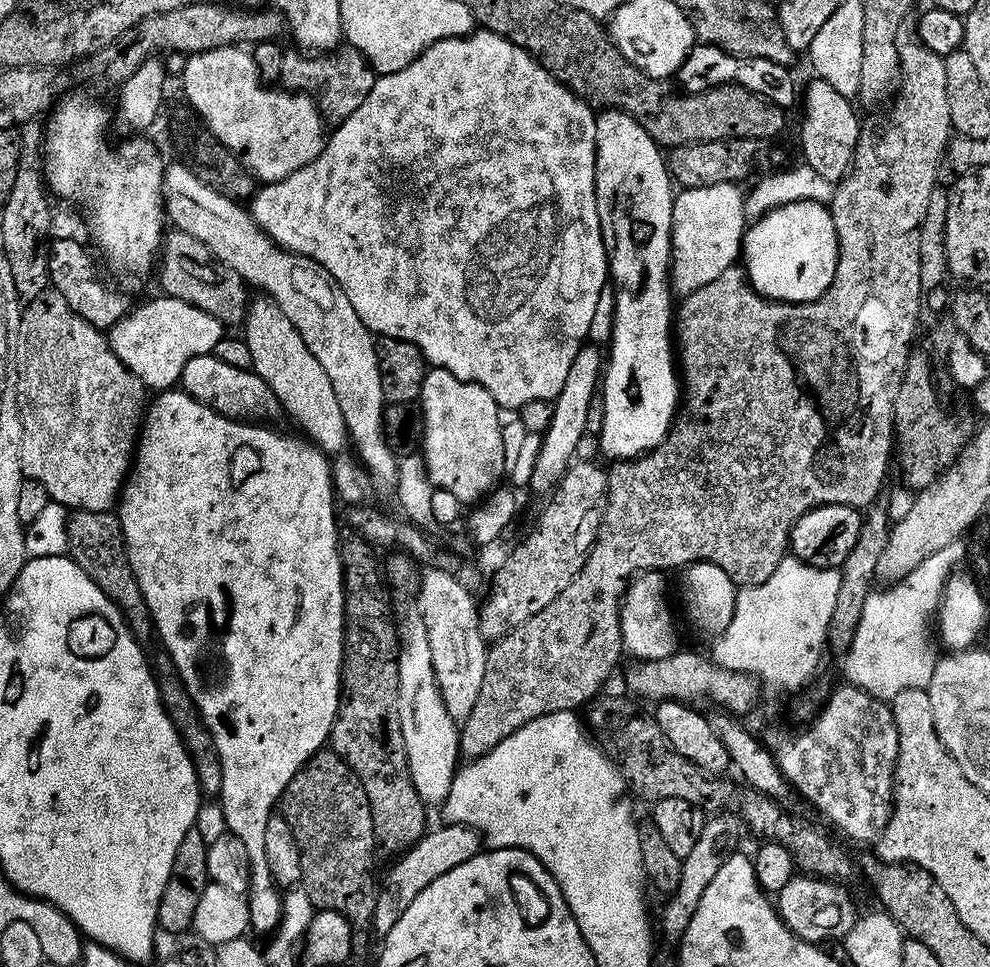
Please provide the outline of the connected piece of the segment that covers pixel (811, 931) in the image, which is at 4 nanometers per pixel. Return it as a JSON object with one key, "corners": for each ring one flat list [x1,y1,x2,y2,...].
{"corners":[[807,874,797,875,778,894,778,911,788,928,808,944,820,946,825,943,823,940,843,941,850,930,854,930,858,919,856,904,844,888,847,887,840,882,817,880]]}

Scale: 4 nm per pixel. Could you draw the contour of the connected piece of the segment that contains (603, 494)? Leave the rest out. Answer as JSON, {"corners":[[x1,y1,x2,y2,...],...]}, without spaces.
{"corners":[[582,460,573,463,560,481,551,497,552,505,537,522,536,529,525,538,524,544,513,550,512,557,497,570,496,577,491,577,488,601,485,604,483,601,480,608,480,628,489,641,503,640,515,628,521,628,523,624,530,622,530,618,542,614,542,610,546,610,550,602,557,600,579,578,584,563,588,561,588,555,602,531,604,518,608,515,608,472,588,460]]}

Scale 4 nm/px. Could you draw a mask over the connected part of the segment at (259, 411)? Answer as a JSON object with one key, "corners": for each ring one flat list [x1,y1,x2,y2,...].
{"corners":[[215,354,202,355,194,358,186,366,181,380,183,389,189,396,202,401,215,412,220,412,231,420,241,422,264,422,267,416,280,412,282,405,271,386,254,371,239,370,236,366,229,366,222,362]]}

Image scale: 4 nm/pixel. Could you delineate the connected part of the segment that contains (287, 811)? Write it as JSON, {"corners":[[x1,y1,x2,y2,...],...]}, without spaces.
{"corners":[[334,750,318,752,303,771,295,776,294,782,291,783,287,793,286,801,283,803,282,812,288,824,294,830,295,838,300,846,300,852,303,854,304,881,315,908,325,912,341,913,356,926,366,923,369,925,376,917,377,903,380,900,382,891,379,882,378,884,376,882,376,854,379,854,380,847,376,836,376,827,374,826,373,807,370,806,370,798,366,792,365,784,358,778,357,772,345,762,338,752]]}

